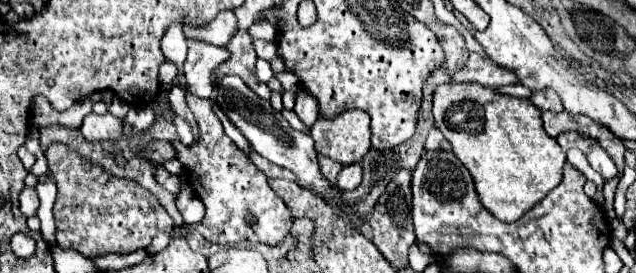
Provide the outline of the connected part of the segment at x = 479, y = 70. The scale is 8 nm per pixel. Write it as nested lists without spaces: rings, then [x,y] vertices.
[[[471,53],[467,59],[467,65],[457,71],[457,81],[475,81],[485,87],[499,87],[499,85],[511,85],[517,83],[515,73],[507,73],[507,69],[499,69],[491,59],[485,59],[477,53]]]

